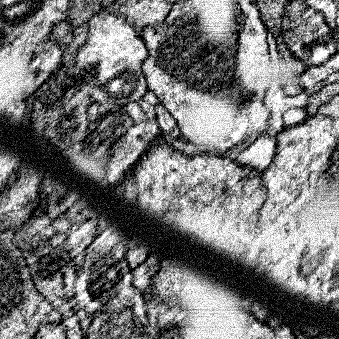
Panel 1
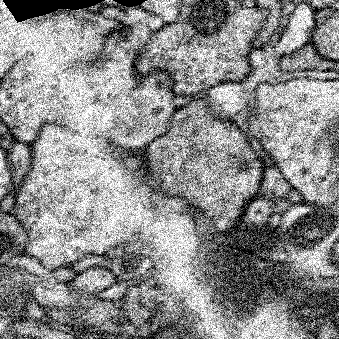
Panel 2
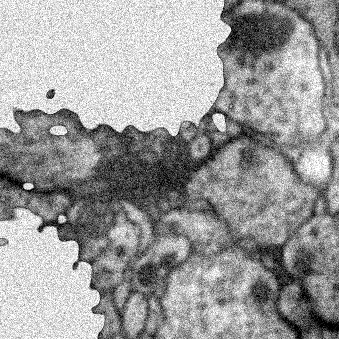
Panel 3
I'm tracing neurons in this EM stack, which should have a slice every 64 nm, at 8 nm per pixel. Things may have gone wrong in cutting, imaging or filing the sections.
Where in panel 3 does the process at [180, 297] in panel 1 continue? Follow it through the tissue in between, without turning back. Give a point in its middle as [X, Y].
[220, 315]

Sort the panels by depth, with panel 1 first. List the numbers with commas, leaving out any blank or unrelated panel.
1, 2, 3

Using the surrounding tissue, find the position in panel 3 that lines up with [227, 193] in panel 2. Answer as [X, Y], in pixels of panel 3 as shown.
[222, 175]

